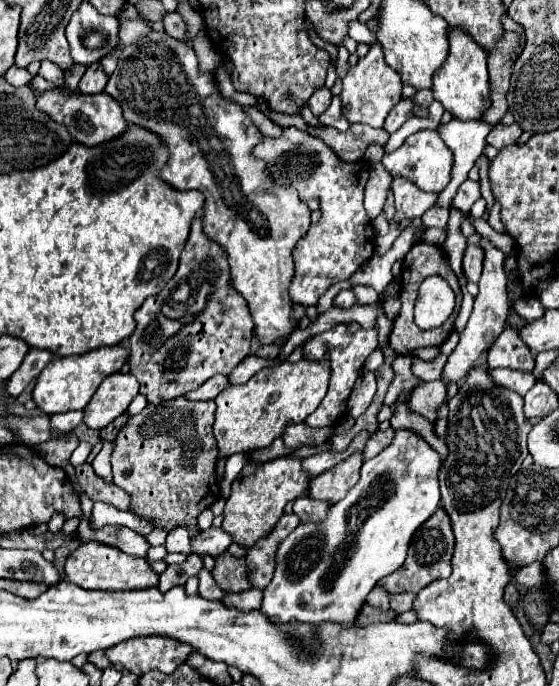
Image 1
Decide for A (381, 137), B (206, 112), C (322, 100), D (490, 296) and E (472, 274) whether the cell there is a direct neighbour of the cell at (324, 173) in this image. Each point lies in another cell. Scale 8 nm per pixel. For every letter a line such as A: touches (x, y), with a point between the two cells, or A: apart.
A: touches (335, 151)
B: touches (270, 176)
C: apart
D: apart
E: apart

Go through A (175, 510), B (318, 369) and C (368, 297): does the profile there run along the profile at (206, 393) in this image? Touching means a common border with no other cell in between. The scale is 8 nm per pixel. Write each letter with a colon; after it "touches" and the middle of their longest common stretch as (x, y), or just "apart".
A: touches (198, 400)
B: touches (220, 391)
C: apart

